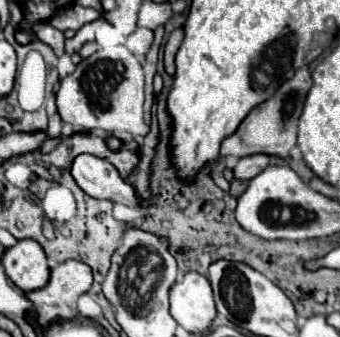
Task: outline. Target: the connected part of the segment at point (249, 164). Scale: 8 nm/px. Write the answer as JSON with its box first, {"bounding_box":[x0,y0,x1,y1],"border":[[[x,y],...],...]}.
{"bounding_box":[234,155,270,181],"border":[[[248,155],[238,159],[236,167],[234,167],[234,179],[240,181],[248,181],[252,177],[256,177],[260,171],[264,171],[264,167],[270,165],[270,157],[268,155]]]}

